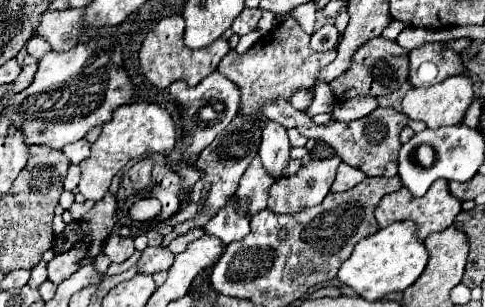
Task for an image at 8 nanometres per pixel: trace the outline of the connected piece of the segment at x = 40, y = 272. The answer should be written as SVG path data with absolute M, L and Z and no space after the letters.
M40 262L40 264L36 264L36 266L30 270L30 280L28 280L28 284L36 288L36 286L40 286L46 278L48 278L48 276L46 276L46 264Z

